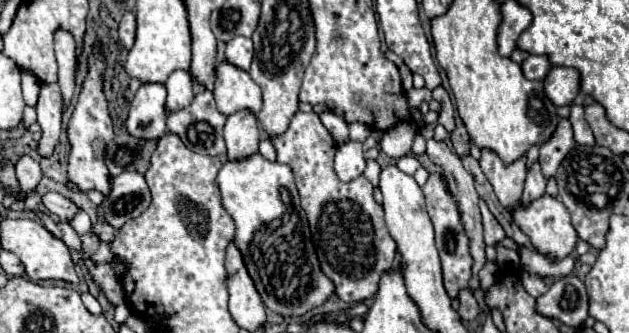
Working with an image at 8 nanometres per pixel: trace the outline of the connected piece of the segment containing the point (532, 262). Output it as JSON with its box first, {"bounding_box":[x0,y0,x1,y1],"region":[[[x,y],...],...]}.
{"bounding_box":[519,248,575,276],"region":[[[521,248],[519,256],[521,256],[523,268],[537,276],[567,276],[575,266],[575,254],[569,254],[559,262],[549,262],[539,252],[529,252],[529,250]]]}

